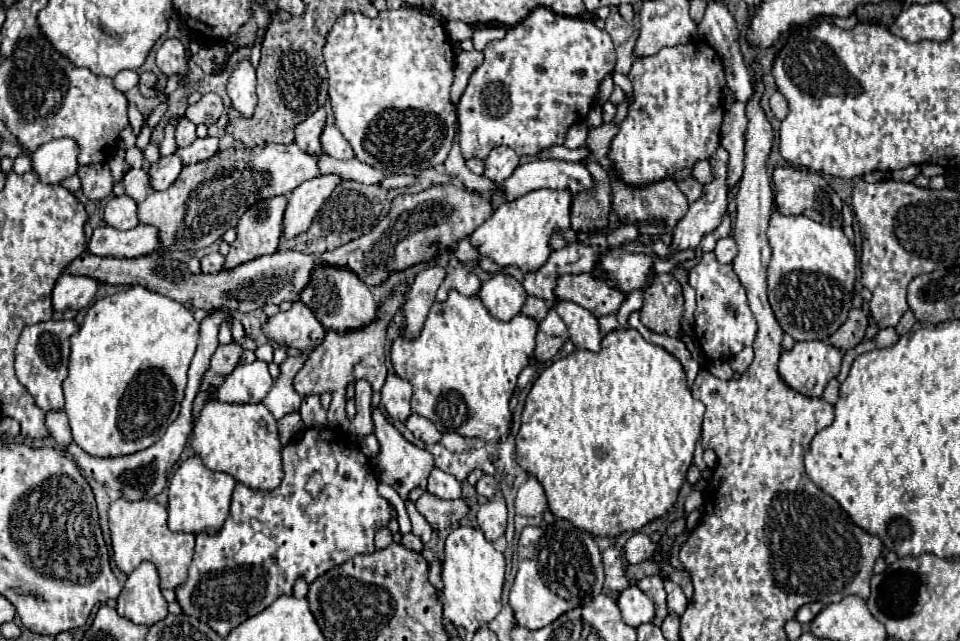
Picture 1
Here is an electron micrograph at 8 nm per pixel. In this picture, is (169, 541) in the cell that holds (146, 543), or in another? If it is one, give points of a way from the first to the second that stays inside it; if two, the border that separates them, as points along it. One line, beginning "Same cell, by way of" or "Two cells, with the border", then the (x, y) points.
Same cell, by way of (159, 541)

